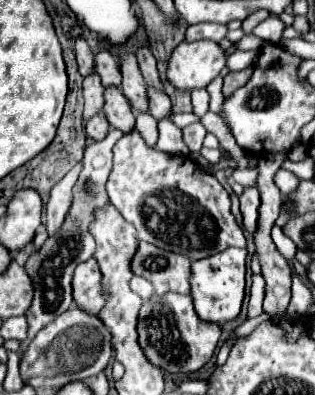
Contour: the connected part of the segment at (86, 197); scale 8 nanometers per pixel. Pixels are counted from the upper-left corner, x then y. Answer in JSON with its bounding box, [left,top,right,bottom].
[18,128,122,355]

